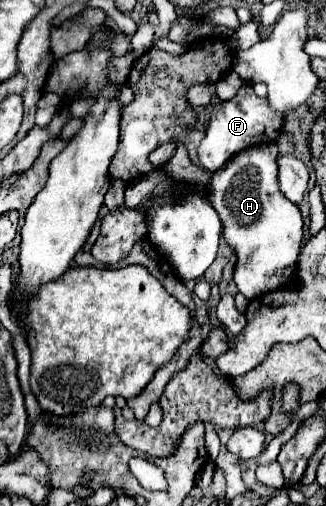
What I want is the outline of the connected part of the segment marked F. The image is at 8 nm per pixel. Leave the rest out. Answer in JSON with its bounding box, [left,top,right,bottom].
[199,84,283,172]

